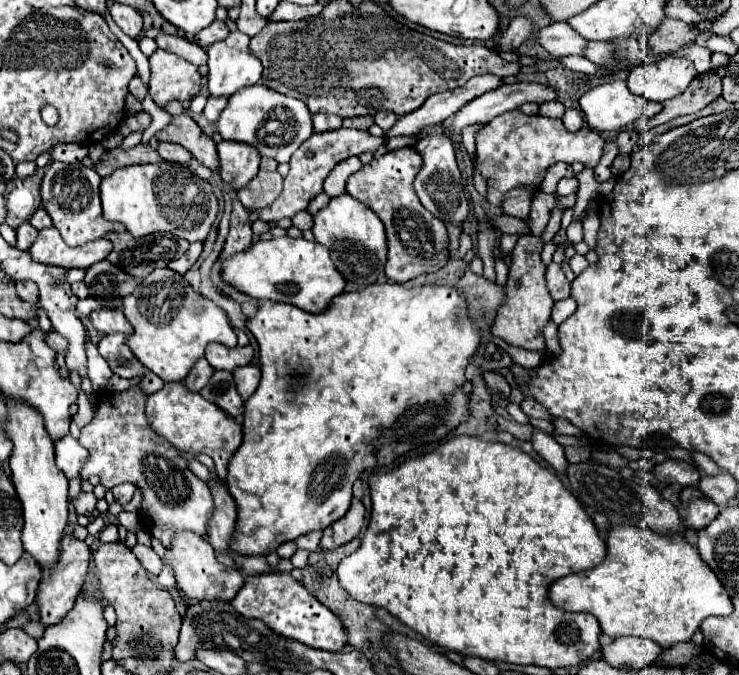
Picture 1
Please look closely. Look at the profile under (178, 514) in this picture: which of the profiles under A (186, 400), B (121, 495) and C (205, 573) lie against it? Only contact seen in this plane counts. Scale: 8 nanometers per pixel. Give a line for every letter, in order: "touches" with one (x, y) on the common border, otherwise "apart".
A: touches (158, 433)
B: touches (124, 482)
C: touches (183, 530)

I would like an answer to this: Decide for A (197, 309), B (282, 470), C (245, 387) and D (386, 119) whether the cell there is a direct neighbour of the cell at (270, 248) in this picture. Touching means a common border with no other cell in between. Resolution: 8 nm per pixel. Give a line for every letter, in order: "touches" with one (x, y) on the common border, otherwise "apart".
A: apart
B: touches (300, 307)
C: apart
D: apart

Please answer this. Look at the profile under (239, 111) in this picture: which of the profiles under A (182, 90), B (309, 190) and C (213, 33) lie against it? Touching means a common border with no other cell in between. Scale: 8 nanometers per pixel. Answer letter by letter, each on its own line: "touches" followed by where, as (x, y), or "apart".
A: apart
B: touches (299, 146)
C: apart

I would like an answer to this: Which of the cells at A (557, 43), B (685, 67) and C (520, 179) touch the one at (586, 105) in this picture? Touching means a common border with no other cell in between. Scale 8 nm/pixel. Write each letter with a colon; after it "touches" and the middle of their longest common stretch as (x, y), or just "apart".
A: apart
B: touches (640, 95)
C: touches (592, 128)

